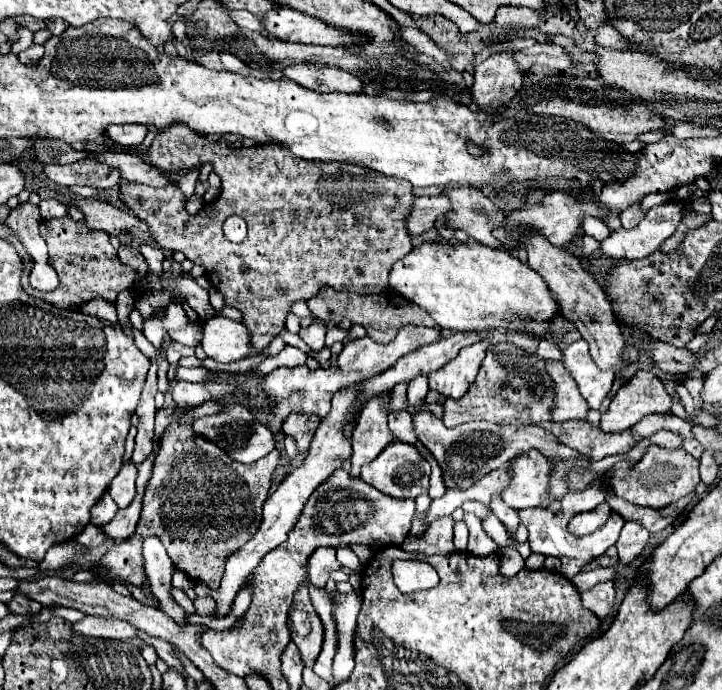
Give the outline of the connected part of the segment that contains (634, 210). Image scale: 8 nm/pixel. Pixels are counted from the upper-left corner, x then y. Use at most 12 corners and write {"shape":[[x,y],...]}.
{"shape":[[638,203],[622,215],[622,227],[632,229],[644,215]]}

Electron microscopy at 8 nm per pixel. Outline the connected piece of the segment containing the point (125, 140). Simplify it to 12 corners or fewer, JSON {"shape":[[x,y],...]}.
{"shape":[[108,125],[106,135],[118,145],[140,145],[144,125]]}

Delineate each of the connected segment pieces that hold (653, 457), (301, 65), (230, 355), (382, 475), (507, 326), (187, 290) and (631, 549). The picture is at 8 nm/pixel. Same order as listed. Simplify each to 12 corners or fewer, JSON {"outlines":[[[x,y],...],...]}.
{"outlines":[[[650,445],[618,497],[666,507],[700,483],[684,447]],[[296,61],[284,75],[320,93],[360,93],[352,73],[320,61]],[[214,315],[202,347],[218,363],[250,357],[242,323]],[[408,443],[388,445],[360,471],[390,497],[428,491],[430,465]],[[480,243],[416,245],[390,289],[442,331],[560,315],[544,279]],[[190,275],[176,277],[174,289],[202,319],[214,313],[208,291]],[[626,521],[618,541],[618,561],[632,563],[650,533],[636,521]]]}

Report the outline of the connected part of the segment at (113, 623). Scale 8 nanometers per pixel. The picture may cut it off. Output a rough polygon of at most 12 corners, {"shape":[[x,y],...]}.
{"shape":[[92,617],[72,625],[74,633],[128,641],[136,627],[120,619]]}

